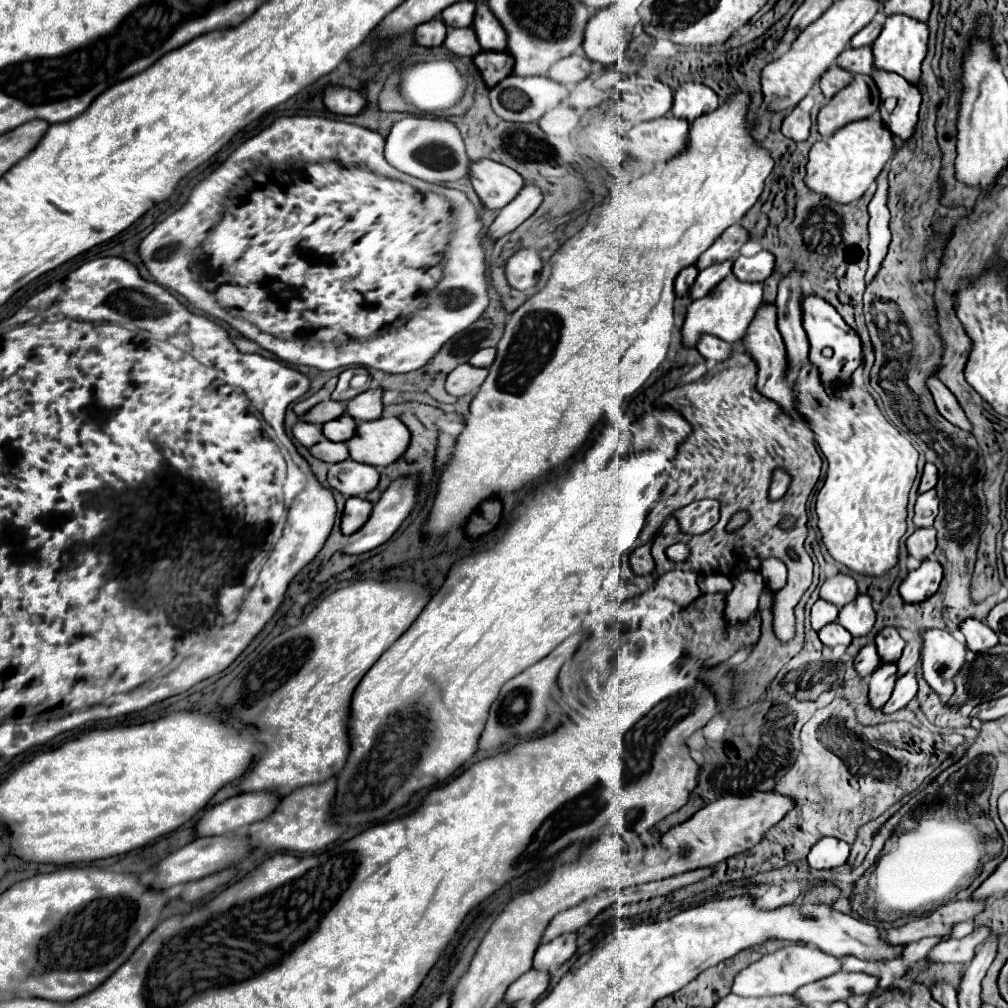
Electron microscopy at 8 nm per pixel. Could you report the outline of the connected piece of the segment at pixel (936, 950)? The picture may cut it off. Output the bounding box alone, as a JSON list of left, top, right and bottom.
[930,926,990,964]

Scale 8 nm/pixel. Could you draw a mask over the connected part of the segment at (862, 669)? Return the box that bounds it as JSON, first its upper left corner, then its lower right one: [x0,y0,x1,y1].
[854,644,880,678]

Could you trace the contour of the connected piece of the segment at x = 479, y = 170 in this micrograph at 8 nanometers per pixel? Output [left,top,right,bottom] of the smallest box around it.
[470,160,526,212]

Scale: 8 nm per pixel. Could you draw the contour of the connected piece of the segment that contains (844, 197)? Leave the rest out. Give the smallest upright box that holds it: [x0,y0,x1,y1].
[806,116,894,202]

